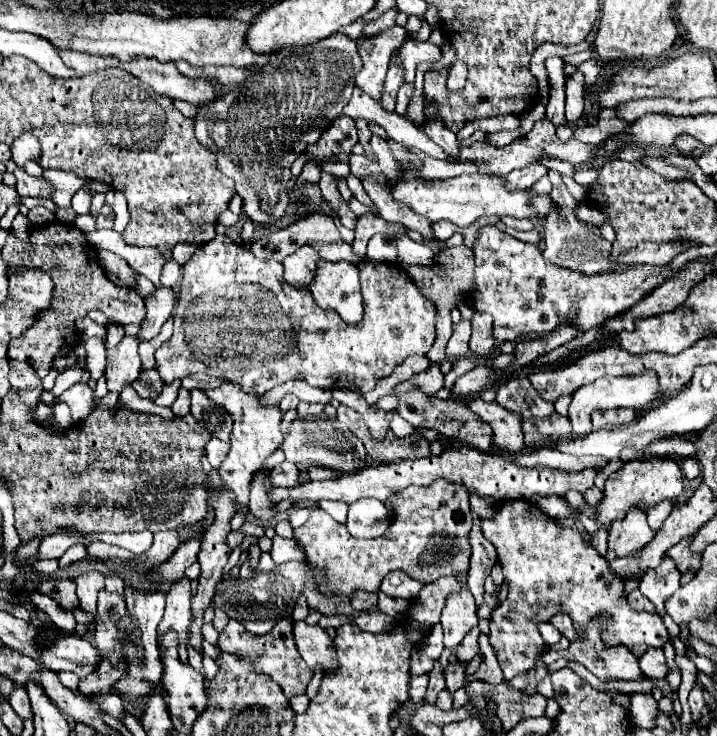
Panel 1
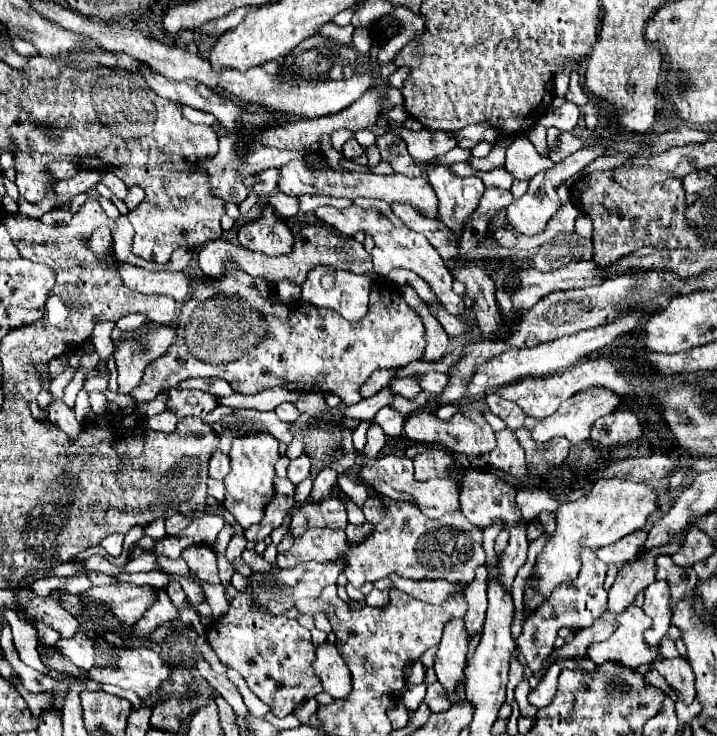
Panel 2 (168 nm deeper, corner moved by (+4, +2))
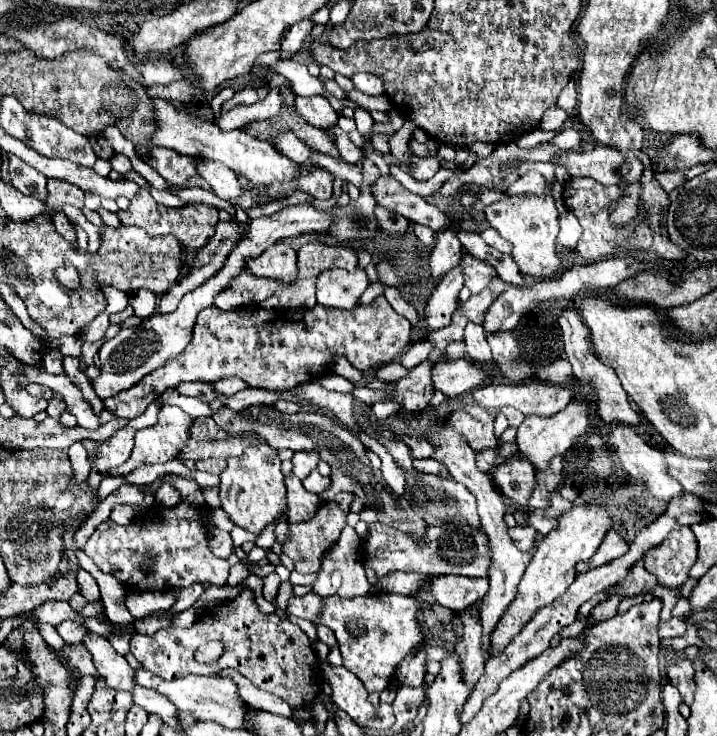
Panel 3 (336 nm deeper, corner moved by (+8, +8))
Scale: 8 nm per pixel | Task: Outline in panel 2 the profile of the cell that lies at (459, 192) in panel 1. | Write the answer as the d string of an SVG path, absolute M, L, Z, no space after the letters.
M302 158L292 160L280 168L276 190L286 196L300 196L300 194L316 194L316 196L334 196L334 198L374 198L384 200L388 204L400 202L410 204L418 208L426 218L436 218L436 194L432 194L432 186L424 176L420 178L408 178L402 174L392 176L378 176L378 174L358 174L358 172L334 172L334 170L316 170L310 164L306 164Z

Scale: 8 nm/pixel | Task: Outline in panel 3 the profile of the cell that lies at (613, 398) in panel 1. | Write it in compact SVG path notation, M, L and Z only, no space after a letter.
M574 400L564 410L560 410L556 416L550 416L550 418L528 416L520 424L518 434L516 434L516 444L520 448L520 454L516 456L530 460L538 468L546 468L554 454L574 448L580 442L580 438L586 434L588 428L590 428L590 402L588 400Z

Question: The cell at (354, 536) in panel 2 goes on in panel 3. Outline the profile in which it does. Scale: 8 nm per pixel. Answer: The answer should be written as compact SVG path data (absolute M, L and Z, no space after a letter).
M346 526L340 540L324 552L312 590L320 596L338 594L342 598L364 596L370 590L360 564L360 538L352 526Z

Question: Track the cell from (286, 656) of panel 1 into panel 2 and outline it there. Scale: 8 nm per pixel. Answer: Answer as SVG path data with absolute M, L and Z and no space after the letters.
M248 592L236 594L236 598L230 602L230 610L222 618L212 620L206 636L216 656L226 666L238 670L244 680L248 680L250 690L262 702L266 702L272 714L278 718L288 716L302 700L314 698L322 692L320 678L312 668L316 660L316 646L312 644L310 630L286 616L262 614L252 604Z

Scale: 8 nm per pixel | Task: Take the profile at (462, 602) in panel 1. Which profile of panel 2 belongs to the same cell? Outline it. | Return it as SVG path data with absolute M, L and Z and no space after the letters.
M450 622L444 628L444 638L440 642L434 670L438 682L446 690L448 702L458 702L458 684L464 682L464 668L466 668L466 654L468 654L468 634L464 634L464 622Z

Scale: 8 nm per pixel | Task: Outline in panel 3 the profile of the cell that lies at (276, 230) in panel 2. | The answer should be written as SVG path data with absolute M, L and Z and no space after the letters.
M278 240L256 258L248 258L246 266L256 276L270 276L280 282L294 282L298 274L296 250L286 240Z

